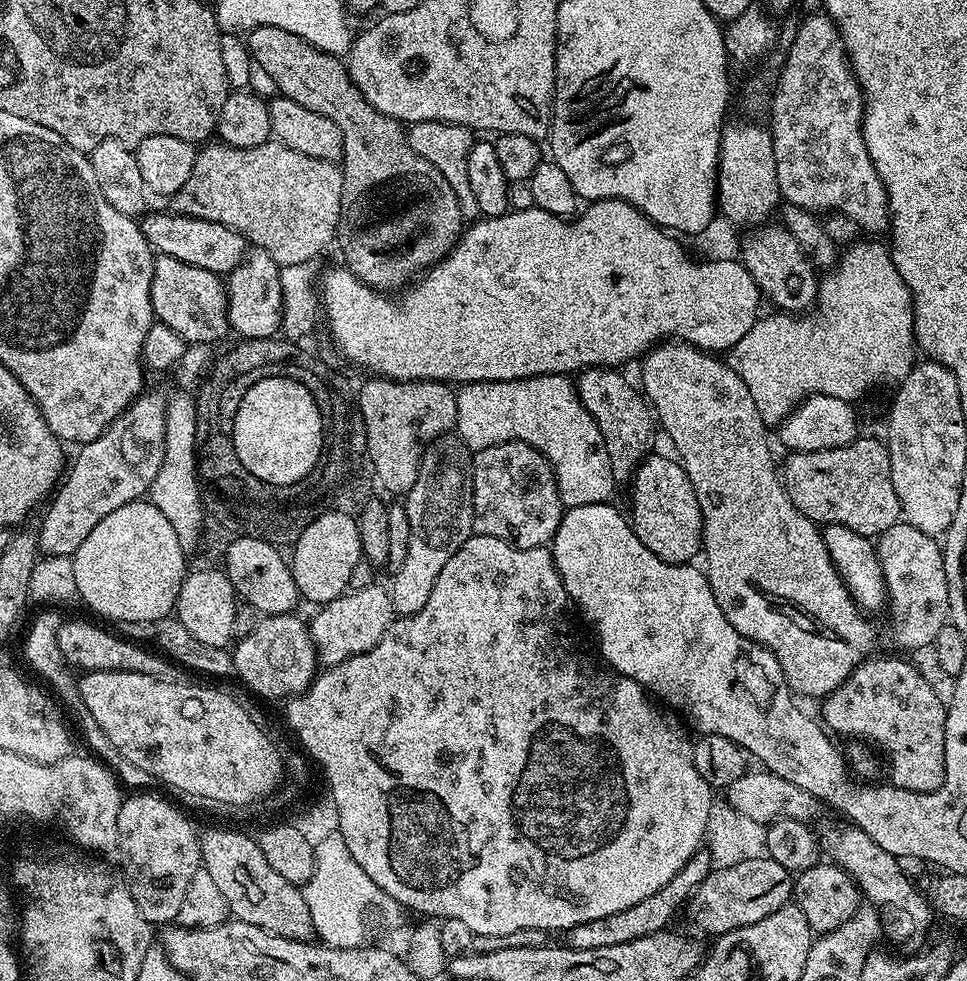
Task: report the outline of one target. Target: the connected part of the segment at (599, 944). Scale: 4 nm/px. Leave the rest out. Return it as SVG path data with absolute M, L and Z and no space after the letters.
M707 850L695 852L690 862L686 862L686 866L682 866L682 870L678 870L678 874L674 874L674 878L666 882L662 890L654 890L650 898L642 898L642 902L634 902L634 906L626 910L618 910L618 914L606 914L606 918L594 918L594 922L582 922L567 929L567 947L574 950L602 950L606 946L622 946L622 942L634 942L634 938L646 938L665 931L679 912L681 915L693 892L712 871L711 854Z

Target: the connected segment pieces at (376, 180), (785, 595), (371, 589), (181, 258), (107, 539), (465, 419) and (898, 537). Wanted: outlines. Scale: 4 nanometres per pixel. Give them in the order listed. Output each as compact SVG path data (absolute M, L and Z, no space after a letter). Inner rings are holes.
M259 24L257 28L247 29L246 36L247 55L251 63L272 79L273 86L277 88L275 91L298 102L298 106L306 106L306 110L314 110L314 114L322 114L322 118L330 118L330 122L334 122L342 134L344 193L338 245L344 255L343 267L349 268L362 283L376 292L396 294L409 287L421 273L451 252L466 227L458 198L454 198L454 190L450 190L450 182L446 182L446 178L442 178L442 174L438 174L438 170L434 170L434 166L430 166L422 154L412 149L401 121L374 110L374 106L366 102L341 57L318 50L312 41L298 38L298 34L290 34L278 26Z
M683 342L661 343L643 357L643 364L644 369L640 372L641 381L639 380L642 385L643 395L654 409L655 415L658 417L659 427L661 424L664 427L665 434L672 439L672 444L676 447L677 452L675 452L675 455L683 464L686 474L694 486L698 506L702 510L702 518L704 519L702 556L703 559L708 559L708 568L706 567L708 584L712 587L712 593L718 602L718 606L722 606L722 614L726 614L730 626L734 626L734 630L738 630L738 634L750 638L764 648L769 648L776 655L784 671L786 682L797 697L817 696L817 698L823 698L828 696L838 686L842 686L842 682L846 682L846 678L859 664L863 664L877 651L877 649L875 650L876 632L872 629L871 622L867 620L869 617L852 599L843 578L835 568L835 564L824 545L821 529L813 520L806 518L796 509L794 502L789 498L788 493L784 491L781 477L777 472L778 464L772 461L772 452L768 449L769 425L762 422L762 414L758 414L758 406L754 406L754 398L750 398L750 390L746 390L746 382L742 382L742 378L738 378L735 370L729 368L723 359L704 352L701 348L695 348L692 344Z
M380 582L349 590L337 600L317 607L315 612L316 617L310 620L310 631L316 647L316 659L324 666L341 664L373 648L394 619L392 593Z
M171 211L152 212L139 221L146 242L152 247L153 253L178 258L178 262L190 262L190 266L198 266L212 271L214 275L224 278L229 272L243 262L250 251L250 245L244 235L235 232L222 222L210 222L193 216L181 216Z
M145 498L143 500L135 500L134 502L126 502L126 506L118 506L118 510L113 510L111 514L106 514L106 518L102 518L102 522L98 522L98 526L94 526L94 530L90 530L90 535L86 537L86 542L82 542L82 546L78 546L78 550L76 553L71 556L72 558L72 565L74 566L74 570L76 571L77 574L83 573L84 568L93 568L94 571L89 574L88 576L88 584L86 580L86 587L83 589L82 592L82 600L84 596L84 600L86 603L89 604L90 607L93 608L94 611L97 612L98 615L100 616L109 616L110 619L112 620L118 620L117 622L123 622L123 623L136 623L136 622L156 622L157 620L162 620L166 619L168 617L171 617L173 615L175 606L176 606L176 599L178 598L178 590L180 589L180 583L183 582L184 577L186 575L186 567L184 568L184 560L186 560L186 553L182 550L182 546L178 542L178 534L174 534L174 526L170 526L170 521L166 519L165 516L162 514L162 510L158 510L158 506L154 506L152 504L151 499ZM111 568L128 568L128 572L108 572L111 570Z
M567 375L463 385L456 392L454 432L473 453L511 440L534 446L551 462L556 472L565 509L609 503L618 491L606 454L606 442L602 442L594 418L586 406L582 406L576 385Z
M901 522L890 526L890 530L886 530L879 536L878 553L887 588L886 604L888 608L892 607L893 642L907 650L932 644L938 630L942 630L950 620L946 566L941 545L933 537L922 534L922 530L918 530L913 524Z

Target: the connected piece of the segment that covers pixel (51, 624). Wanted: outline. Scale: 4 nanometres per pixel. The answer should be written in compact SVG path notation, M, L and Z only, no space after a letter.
M44 610L41 612L44 613L29 626L28 637L24 640L25 662L41 676L39 679L46 685L47 691L55 697L61 709L71 717L74 724L74 719L76 719L76 724L80 727L80 732L84 735L85 742L93 748L91 751L112 769L121 785L128 787L129 784L129 786L132 787L129 789L132 790L151 789L153 787L151 784L154 784L154 777L150 774L146 774L146 770L135 768L134 765L131 764L114 746L114 742L110 742L110 738L106 738L106 734L100 729L98 722L94 722L90 710L86 710L86 702L82 702L82 694L80 693L77 673L74 671L73 665L69 664L67 658L65 658L62 654L62 650L58 646L58 630L62 623L62 617L56 613L59 611Z

